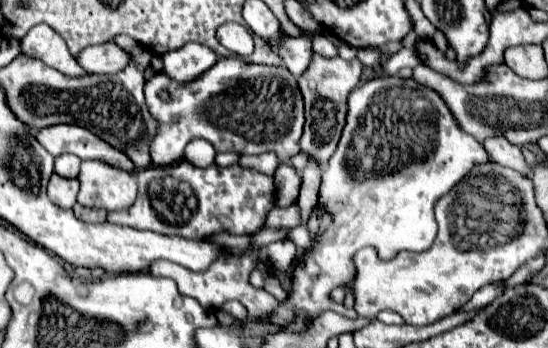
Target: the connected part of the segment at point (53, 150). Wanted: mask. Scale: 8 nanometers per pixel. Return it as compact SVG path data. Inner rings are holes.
M54 125L54 127L44 127L34 133L36 141L54 157L62 153L72 153L78 155L84 161L102 161L110 167L118 167L120 171L136 173L134 163L130 157L126 157L120 149L108 145L102 141L98 135L92 131L78 127L78 125Z

